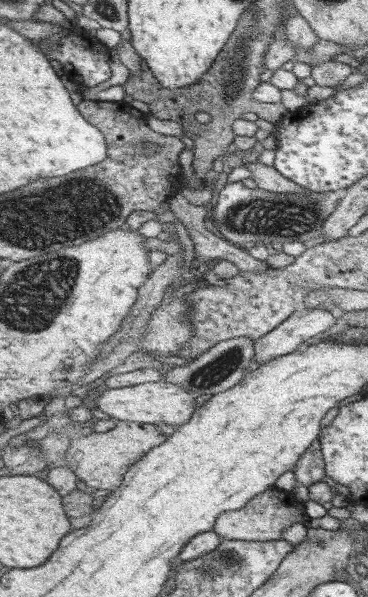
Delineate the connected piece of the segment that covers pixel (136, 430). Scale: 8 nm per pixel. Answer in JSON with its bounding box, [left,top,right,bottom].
[67,421,180,492]

